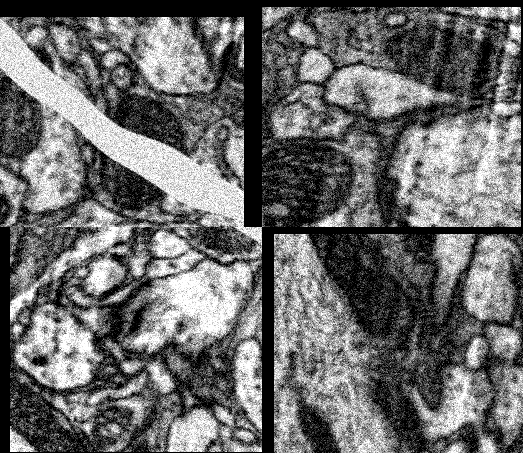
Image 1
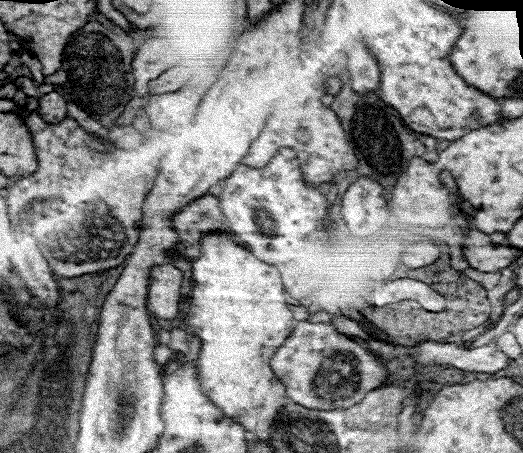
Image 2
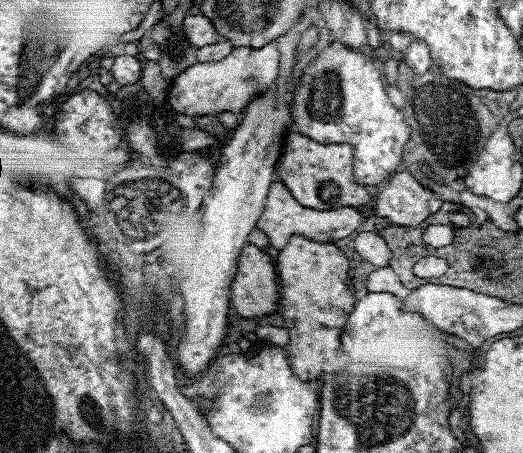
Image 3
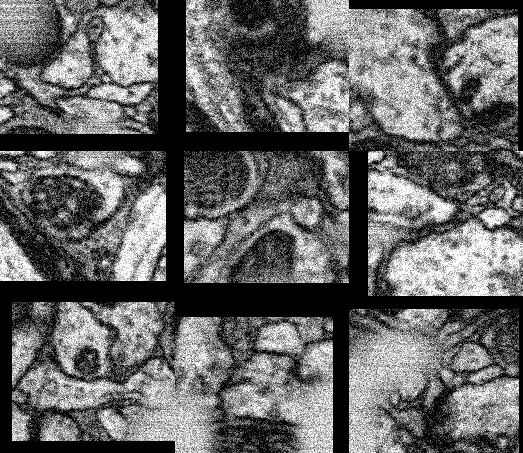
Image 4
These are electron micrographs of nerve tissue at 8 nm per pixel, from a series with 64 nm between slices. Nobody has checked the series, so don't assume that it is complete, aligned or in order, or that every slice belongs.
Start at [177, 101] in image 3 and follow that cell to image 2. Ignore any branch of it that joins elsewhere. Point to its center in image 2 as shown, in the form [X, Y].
[170, 111]

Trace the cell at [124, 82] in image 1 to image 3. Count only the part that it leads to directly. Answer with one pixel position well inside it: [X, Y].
[418, 56]

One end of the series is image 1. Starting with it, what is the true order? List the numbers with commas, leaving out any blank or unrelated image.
1, 4, 3, 2

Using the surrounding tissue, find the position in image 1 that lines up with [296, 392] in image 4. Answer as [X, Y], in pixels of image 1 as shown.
[335, 114]

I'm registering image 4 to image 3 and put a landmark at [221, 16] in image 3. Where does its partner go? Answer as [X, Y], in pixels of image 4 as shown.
[508, 345]

